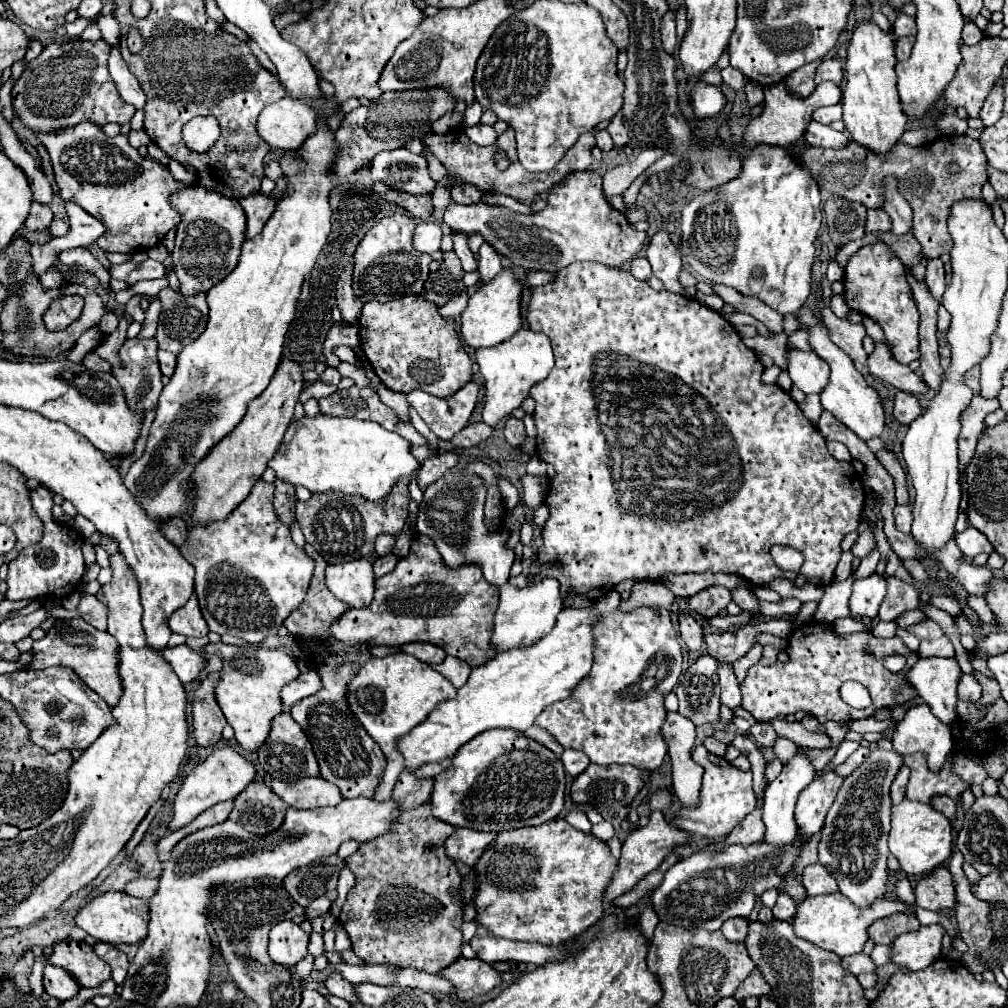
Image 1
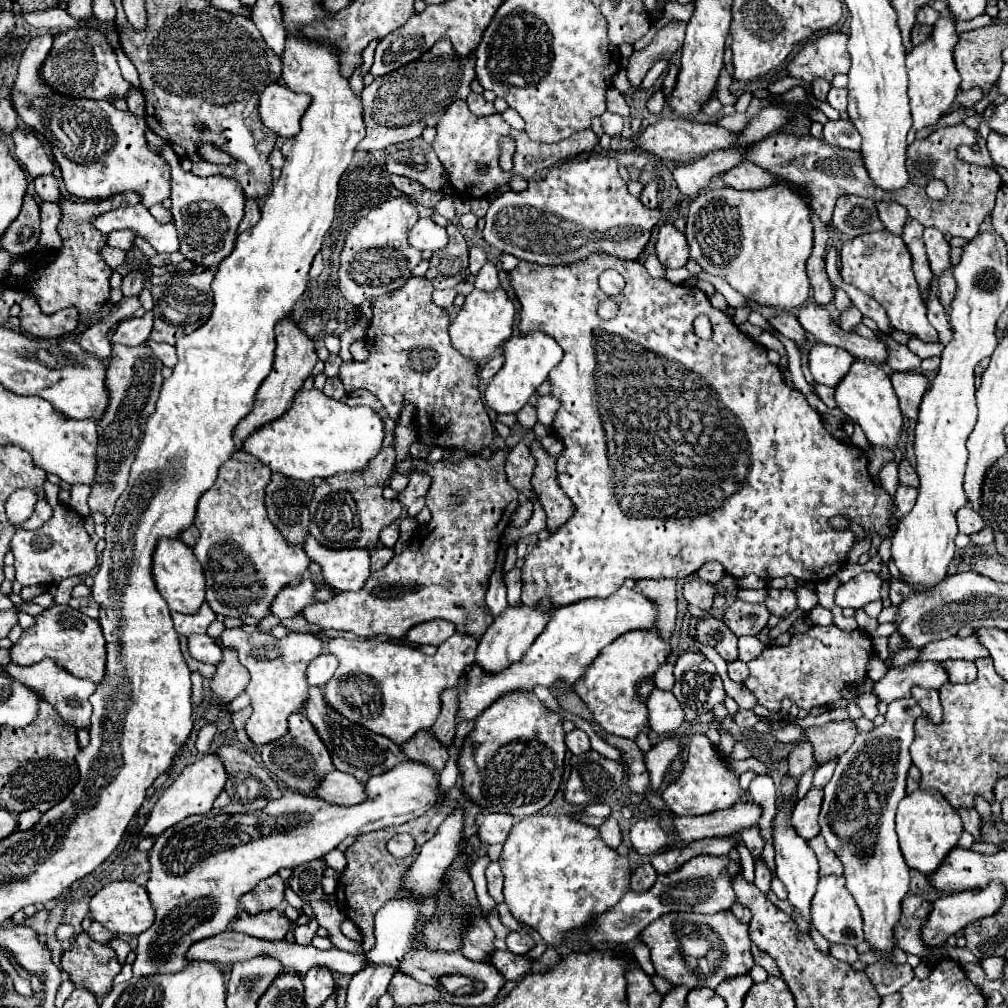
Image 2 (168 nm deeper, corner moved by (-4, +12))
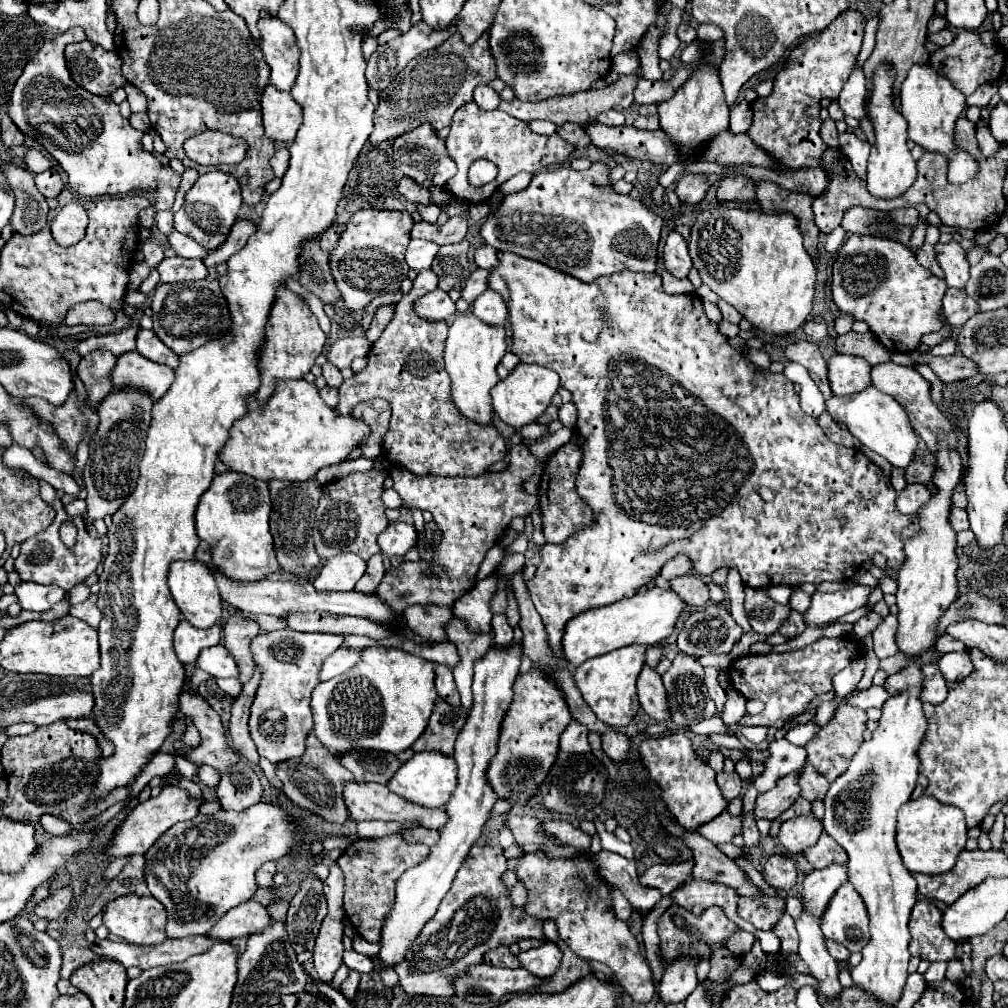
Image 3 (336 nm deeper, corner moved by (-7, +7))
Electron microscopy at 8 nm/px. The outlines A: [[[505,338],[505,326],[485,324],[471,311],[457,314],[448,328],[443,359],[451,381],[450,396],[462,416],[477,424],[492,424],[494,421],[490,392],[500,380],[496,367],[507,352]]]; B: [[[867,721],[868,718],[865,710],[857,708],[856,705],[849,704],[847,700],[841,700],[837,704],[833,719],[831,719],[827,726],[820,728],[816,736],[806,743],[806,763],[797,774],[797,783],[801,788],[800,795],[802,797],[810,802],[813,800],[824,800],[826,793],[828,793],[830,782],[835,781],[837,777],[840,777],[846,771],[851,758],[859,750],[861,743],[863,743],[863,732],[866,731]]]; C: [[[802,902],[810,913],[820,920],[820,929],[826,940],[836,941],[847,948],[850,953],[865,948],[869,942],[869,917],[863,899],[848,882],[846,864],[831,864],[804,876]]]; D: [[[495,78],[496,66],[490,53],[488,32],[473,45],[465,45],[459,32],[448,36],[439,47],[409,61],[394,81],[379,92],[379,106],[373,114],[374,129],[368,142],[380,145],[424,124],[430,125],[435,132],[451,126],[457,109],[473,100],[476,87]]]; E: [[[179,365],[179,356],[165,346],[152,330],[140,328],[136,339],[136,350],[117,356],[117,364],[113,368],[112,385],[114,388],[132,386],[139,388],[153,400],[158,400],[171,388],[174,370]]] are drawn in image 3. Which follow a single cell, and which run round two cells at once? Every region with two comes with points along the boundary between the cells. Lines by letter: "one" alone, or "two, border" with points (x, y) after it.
A: one
B: two, border (806, 762), (811, 764), (829, 782)
C: two, border (847, 882), (844, 882), (834, 892), (826, 904), (820, 919)
D: one
E: two, border (136, 350), (143, 356), (166, 364), (173, 370)

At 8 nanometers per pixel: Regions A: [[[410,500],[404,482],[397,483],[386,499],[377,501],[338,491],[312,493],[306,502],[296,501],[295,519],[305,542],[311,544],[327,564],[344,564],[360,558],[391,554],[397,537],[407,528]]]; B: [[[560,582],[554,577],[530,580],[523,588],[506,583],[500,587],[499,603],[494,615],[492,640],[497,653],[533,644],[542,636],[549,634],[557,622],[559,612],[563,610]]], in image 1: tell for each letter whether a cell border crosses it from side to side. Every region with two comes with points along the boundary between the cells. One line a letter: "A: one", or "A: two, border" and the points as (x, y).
A: two, border (396, 537), (391, 533), (381, 533), (374, 541), (374, 552), (376, 555)
B: one

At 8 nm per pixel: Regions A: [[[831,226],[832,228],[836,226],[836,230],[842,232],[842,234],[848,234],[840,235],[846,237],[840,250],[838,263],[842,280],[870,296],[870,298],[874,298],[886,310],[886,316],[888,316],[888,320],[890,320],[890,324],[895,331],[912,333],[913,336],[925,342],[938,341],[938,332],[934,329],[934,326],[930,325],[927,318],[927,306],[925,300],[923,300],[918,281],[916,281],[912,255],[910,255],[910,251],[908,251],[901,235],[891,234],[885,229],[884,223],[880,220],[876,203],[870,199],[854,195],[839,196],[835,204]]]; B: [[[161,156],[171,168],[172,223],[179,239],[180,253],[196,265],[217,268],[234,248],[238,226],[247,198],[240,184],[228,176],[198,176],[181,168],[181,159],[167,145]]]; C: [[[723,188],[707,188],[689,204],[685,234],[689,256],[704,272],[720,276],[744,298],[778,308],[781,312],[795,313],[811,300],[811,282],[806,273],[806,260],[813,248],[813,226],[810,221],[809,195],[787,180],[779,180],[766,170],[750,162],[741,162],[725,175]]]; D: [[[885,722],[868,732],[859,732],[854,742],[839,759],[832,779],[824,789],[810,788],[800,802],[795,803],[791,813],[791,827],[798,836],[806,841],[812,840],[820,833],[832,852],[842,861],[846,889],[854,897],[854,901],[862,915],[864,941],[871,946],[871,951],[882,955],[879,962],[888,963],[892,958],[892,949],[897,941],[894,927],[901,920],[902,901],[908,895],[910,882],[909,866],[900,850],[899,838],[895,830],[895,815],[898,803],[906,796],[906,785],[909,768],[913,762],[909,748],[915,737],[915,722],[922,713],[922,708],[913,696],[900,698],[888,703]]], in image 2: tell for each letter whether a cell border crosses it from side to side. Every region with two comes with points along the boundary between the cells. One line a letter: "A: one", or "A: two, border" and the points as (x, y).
A: two, border (884, 230), (861, 233), (846, 238)
B: one
C: two, border (779, 181), (762, 189), (725, 187)
D: two, border (823, 789), (818, 814), (820, 832)

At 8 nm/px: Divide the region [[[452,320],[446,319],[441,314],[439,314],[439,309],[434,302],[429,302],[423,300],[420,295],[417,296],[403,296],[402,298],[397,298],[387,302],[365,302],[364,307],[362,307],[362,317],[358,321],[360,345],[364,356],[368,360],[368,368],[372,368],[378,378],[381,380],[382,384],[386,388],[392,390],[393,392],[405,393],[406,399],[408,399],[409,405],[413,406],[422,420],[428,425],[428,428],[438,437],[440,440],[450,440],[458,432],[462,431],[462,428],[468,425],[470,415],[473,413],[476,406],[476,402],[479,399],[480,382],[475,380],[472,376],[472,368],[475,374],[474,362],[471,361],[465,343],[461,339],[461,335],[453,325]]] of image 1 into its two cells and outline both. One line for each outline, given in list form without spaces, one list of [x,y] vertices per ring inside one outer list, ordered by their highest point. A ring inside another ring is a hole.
[[[420,295],[387,302],[365,302],[358,321],[359,346],[368,360],[368,368],[374,370],[386,388],[401,393],[419,389],[447,398],[475,380],[474,362],[453,324],[439,314],[434,302],[423,300]]]
[[[473,380],[447,398],[439,398],[424,390],[414,389],[405,393],[428,428],[440,440],[450,440],[468,425],[479,399],[480,382]]]

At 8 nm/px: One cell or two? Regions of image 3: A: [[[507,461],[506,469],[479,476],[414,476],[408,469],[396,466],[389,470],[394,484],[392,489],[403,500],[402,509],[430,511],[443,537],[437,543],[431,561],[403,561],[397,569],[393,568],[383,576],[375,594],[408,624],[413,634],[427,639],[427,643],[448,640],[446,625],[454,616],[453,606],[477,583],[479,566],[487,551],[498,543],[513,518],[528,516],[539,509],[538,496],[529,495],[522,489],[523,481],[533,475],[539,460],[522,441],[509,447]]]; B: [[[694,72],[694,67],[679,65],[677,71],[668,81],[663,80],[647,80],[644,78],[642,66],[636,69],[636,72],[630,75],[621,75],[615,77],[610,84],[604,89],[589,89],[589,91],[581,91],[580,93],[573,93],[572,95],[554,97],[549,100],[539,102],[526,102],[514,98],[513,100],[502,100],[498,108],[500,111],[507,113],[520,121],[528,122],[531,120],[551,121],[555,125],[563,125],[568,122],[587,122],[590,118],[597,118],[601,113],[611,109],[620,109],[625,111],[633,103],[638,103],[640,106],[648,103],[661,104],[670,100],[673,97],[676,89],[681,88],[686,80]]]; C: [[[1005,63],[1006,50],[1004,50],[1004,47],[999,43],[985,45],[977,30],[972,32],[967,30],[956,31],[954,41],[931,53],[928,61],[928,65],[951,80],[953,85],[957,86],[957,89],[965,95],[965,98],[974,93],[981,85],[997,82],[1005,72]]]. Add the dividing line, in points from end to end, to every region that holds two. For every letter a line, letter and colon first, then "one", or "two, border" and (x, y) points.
A: two, border (452, 606), (411, 604), (402, 613), (402, 619)
B: two, border (643, 78), (640, 77), (633, 87), (634, 101)
C: one

